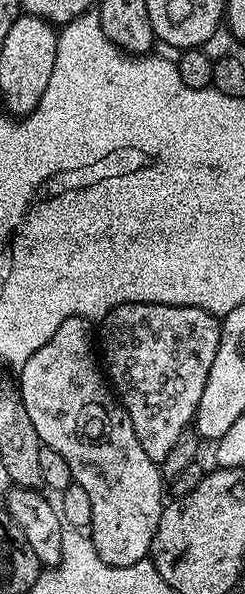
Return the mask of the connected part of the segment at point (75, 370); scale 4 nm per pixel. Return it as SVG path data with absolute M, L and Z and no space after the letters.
M70 318L65 320L65 324L61 324L61 328L57 328L57 332L53 332L53 336L49 336L49 344L41 344L41 348L37 348L37 352L33 352L33 356L29 356L29 360L21 367L18 374L17 389L19 395L23 397L25 412L29 412L29 420L33 420L33 428L37 428L39 441L44 446L53 448L53 452L65 456L65 460L69 463L69 472L74 485L85 488L85 492L89 496L89 501L91 501L93 507L93 520L89 527L89 534L99 534L99 542L103 542L103 534L127 534L127 563L144 561L151 553L153 536L157 532L157 524L161 513L161 501L159 502L160 467L153 460L149 460L149 456L145 456L141 443L137 441L137 432L133 432L133 420L129 420L129 412L113 393L112 387L101 369L101 362L97 357L97 334L93 329L92 319Z

